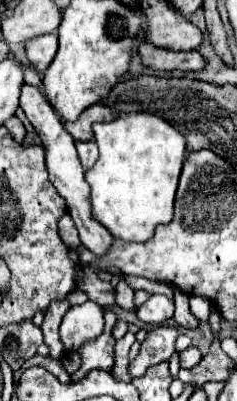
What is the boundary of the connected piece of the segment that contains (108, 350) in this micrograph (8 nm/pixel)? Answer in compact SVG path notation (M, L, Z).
M105 311L104 313L104 329L99 339L93 339L93 341L87 341L81 345L79 353L83 357L83 365L79 367L79 371L75 371L71 377L73 381L81 379L85 373L93 371L93 369L103 369L103 371L111 371L114 365L114 346L115 339L111 335L111 329L113 329L117 322L117 316L113 311Z

